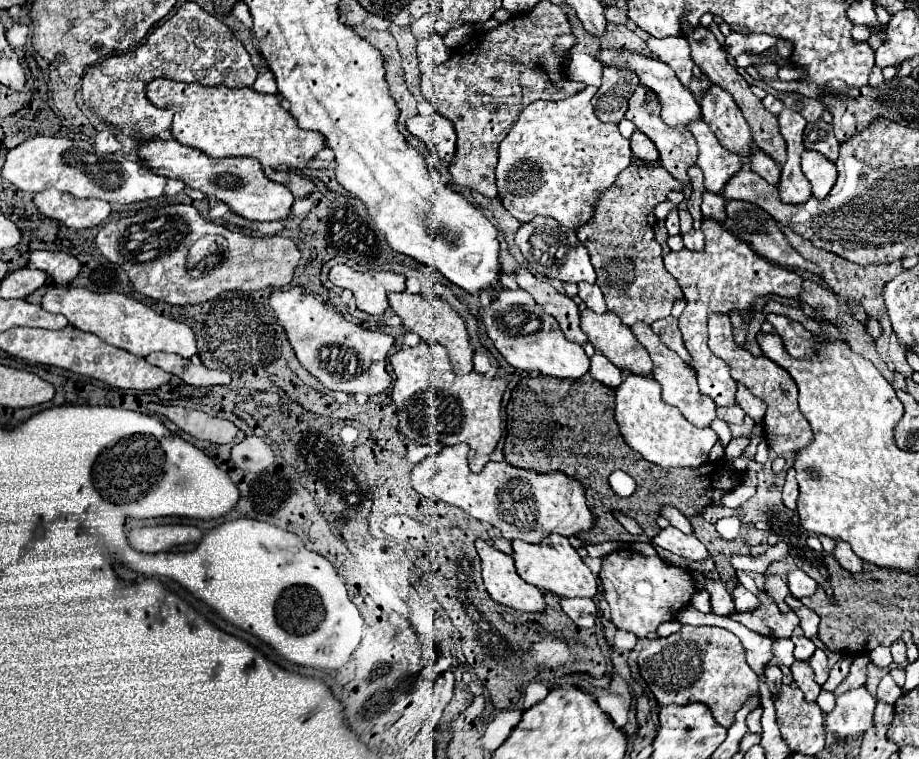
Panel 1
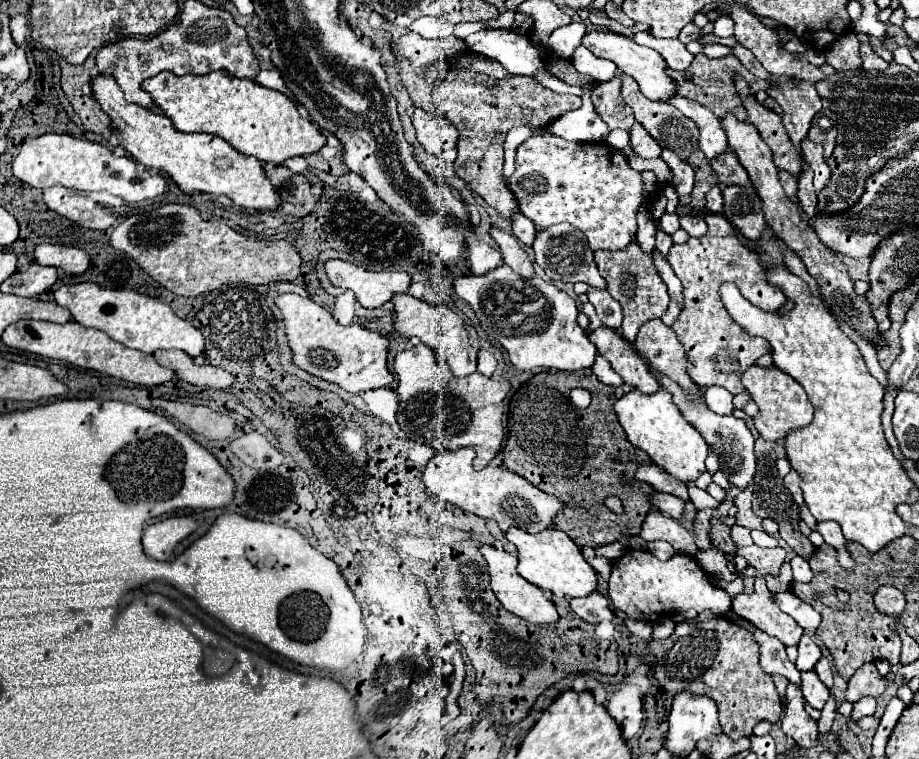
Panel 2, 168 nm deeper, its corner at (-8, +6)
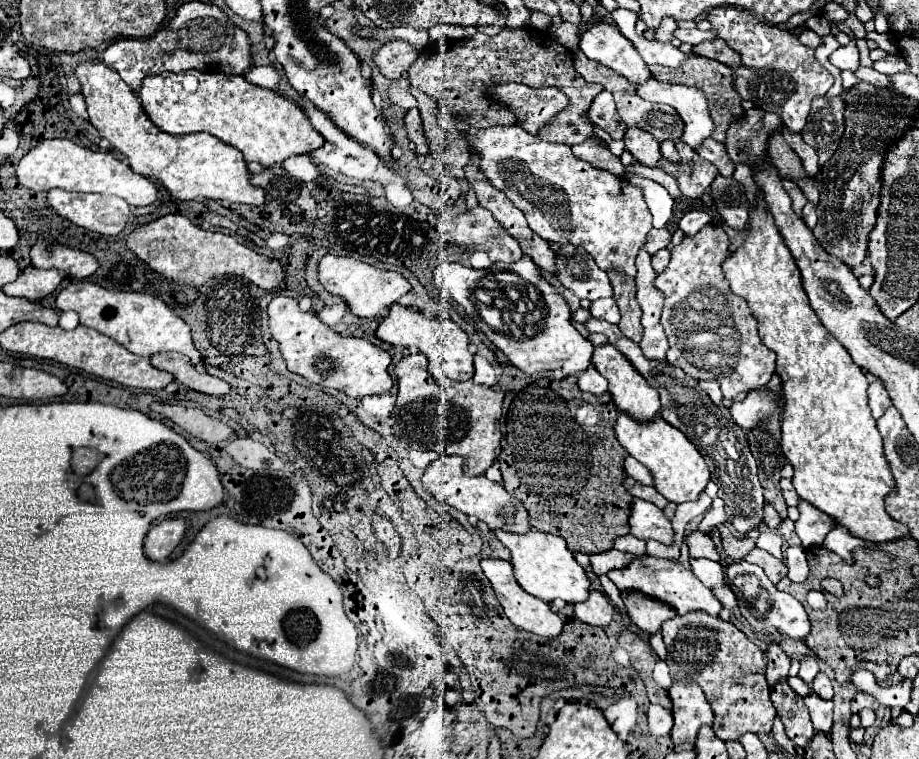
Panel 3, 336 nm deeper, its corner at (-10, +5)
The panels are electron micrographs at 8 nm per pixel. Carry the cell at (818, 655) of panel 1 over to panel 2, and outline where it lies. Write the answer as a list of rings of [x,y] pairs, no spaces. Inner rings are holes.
[[[821,657],[819,659],[819,663],[815,665],[815,673],[819,675],[819,679],[831,689],[833,687],[833,673],[831,673],[831,665],[829,665],[829,661],[825,659],[825,657]]]

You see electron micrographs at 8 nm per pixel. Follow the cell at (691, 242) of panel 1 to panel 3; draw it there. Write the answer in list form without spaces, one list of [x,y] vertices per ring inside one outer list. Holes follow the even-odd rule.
[[[691,210],[687,212],[681,222],[679,222],[679,228],[687,234],[687,236],[693,236],[697,234],[705,224],[711,222],[711,214],[707,214],[705,210]]]

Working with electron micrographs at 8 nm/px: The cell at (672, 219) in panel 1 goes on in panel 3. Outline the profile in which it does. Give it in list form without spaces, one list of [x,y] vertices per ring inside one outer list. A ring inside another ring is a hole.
[[[653,228],[653,230],[649,232],[649,236],[647,236],[647,244],[643,246],[643,250],[647,250],[647,252],[653,256],[657,250],[667,248],[669,242],[671,242],[671,232],[669,232],[667,228],[661,228],[661,230]]]

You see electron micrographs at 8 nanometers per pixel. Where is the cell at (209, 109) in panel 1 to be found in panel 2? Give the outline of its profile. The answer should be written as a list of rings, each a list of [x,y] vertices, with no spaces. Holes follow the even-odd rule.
[[[163,71],[161,75],[145,79],[143,89],[151,93],[153,101],[179,131],[217,135],[239,153],[253,155],[265,163],[271,161],[277,165],[289,157],[305,157],[325,145],[325,135],[299,113],[287,95],[261,87],[251,79],[233,77],[227,71],[183,77]]]

